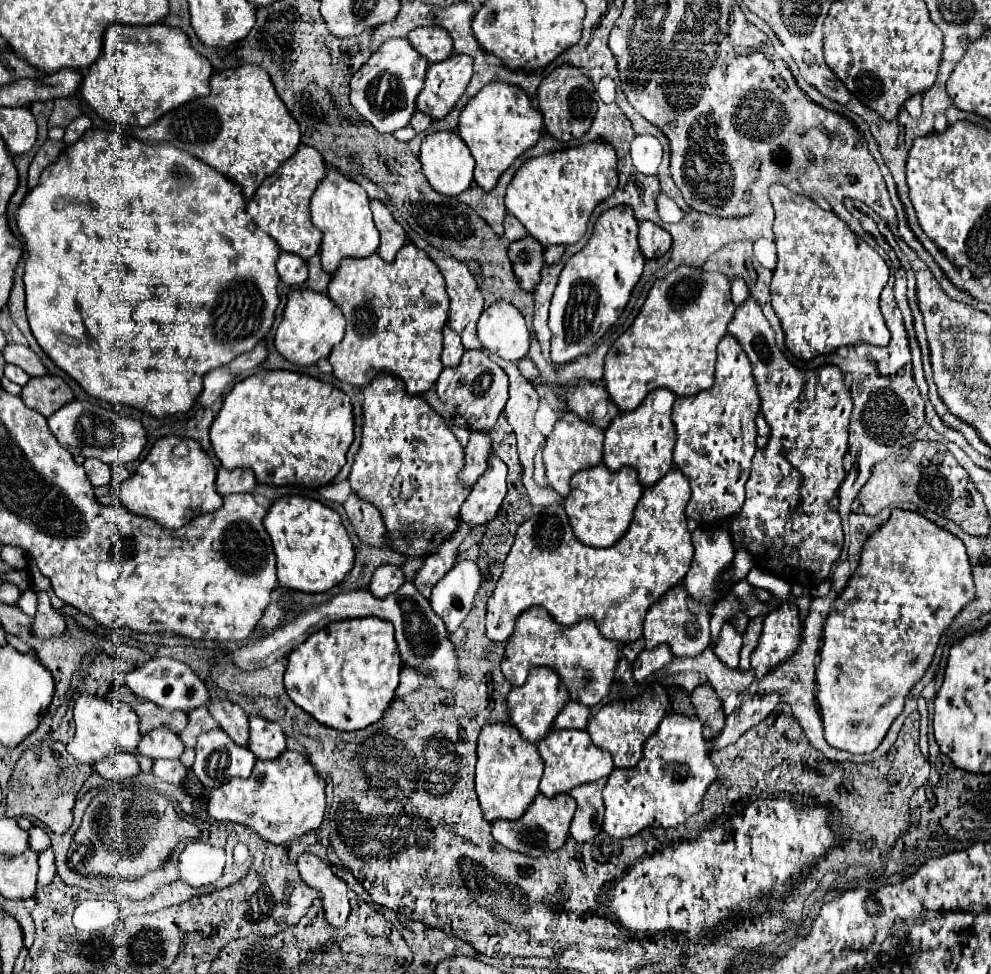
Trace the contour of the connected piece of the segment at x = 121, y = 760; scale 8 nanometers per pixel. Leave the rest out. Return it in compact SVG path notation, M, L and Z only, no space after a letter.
M115 754L113 758L105 758L105 762L97 762L95 772L107 780L127 780L137 776L141 768L133 754Z

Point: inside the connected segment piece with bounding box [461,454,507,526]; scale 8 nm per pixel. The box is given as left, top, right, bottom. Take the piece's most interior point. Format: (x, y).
(486, 496)

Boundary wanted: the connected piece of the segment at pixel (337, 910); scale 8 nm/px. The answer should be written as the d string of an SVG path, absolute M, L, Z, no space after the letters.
M303 854L297 862L299 874L307 886L319 892L319 900L323 904L323 914L329 926L339 928L345 926L349 918L349 888L343 880L339 880L327 862L317 856Z

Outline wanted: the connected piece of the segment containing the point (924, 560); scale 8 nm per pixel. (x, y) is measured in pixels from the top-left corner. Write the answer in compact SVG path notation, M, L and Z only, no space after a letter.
M893 510L889 520L865 542L863 550L861 550L861 562L857 566L857 570L853 572L853 576L849 578L845 590L835 598L831 614L825 620L825 628L823 628L823 646L819 652L819 666L817 666L817 702L821 708L821 718L823 718L823 728L825 728L825 740L845 752L851 754L871 754L879 748L879 744L883 742L889 726L893 724L893 720L903 712L903 702L905 696L909 694L909 690L923 678L923 674L927 672L933 654L937 650L939 638L941 634L951 626L951 622L955 620L955 616L975 600L975 584L973 584L973 572L971 572L971 564L965 552L965 544L951 532L947 532L945 528L939 528L935 522L927 520L925 516L917 514L917 512L909 512L909 510Z

